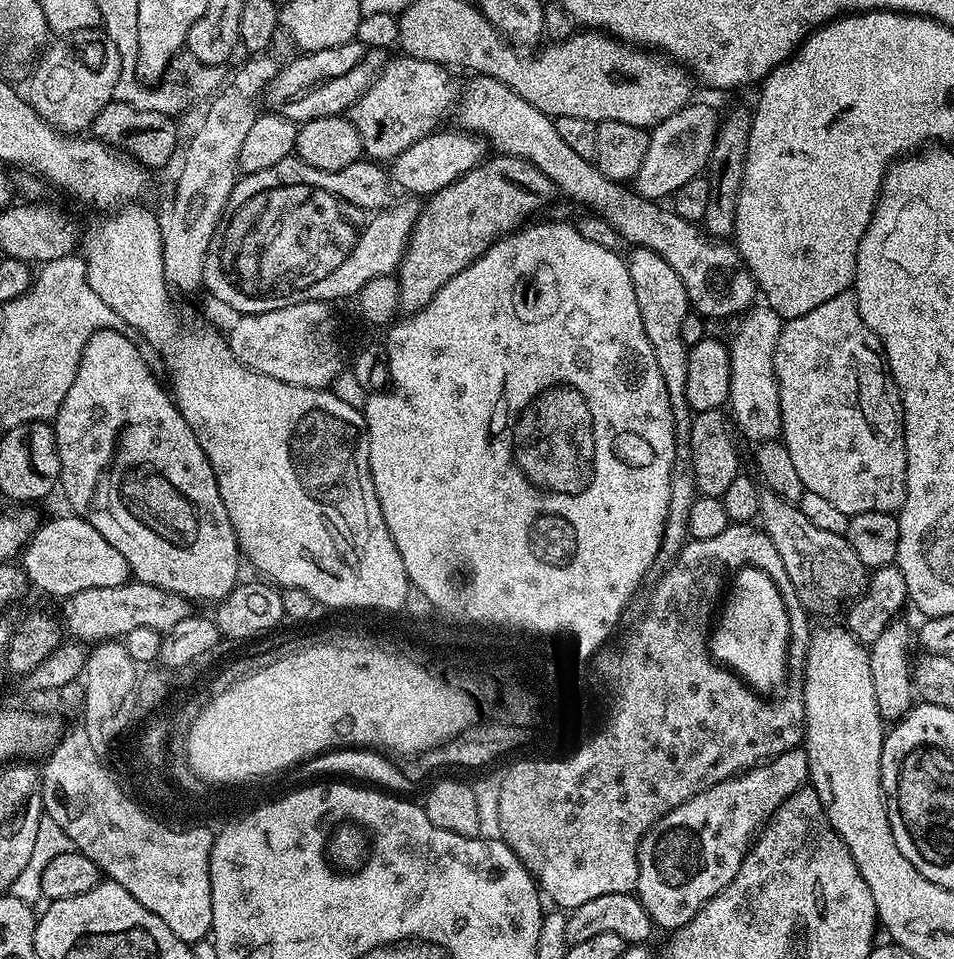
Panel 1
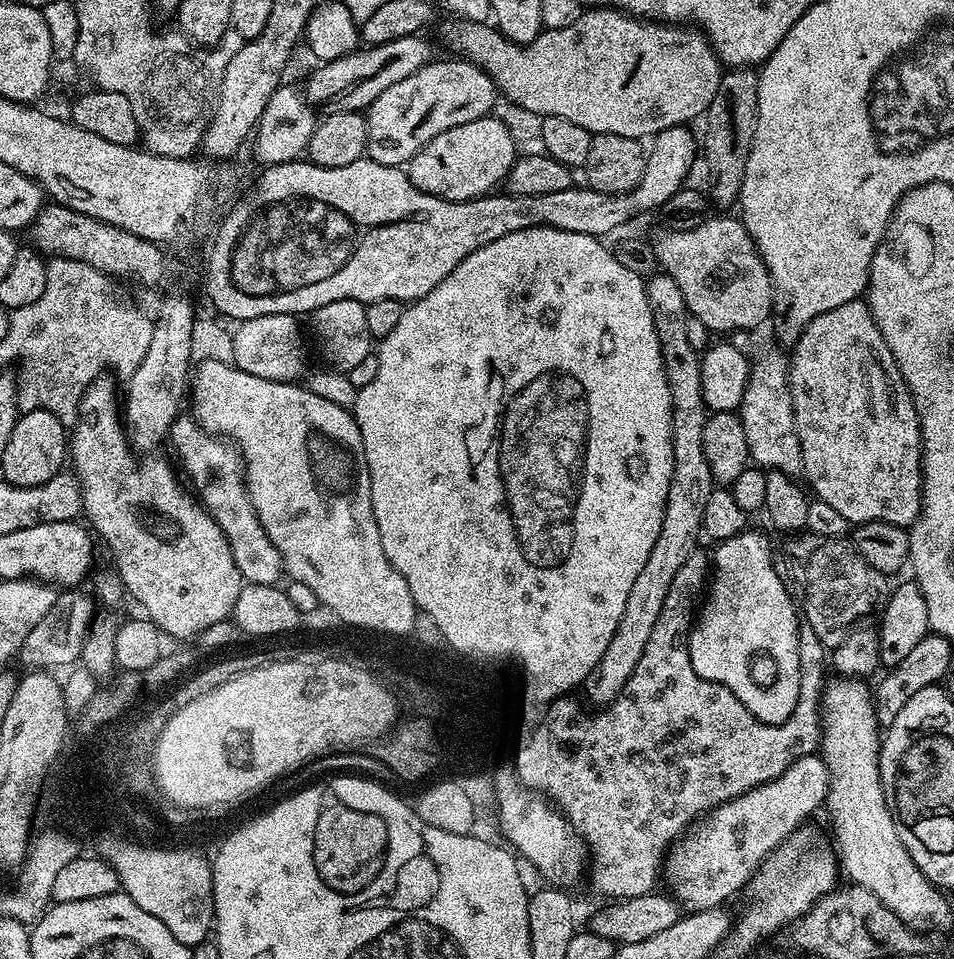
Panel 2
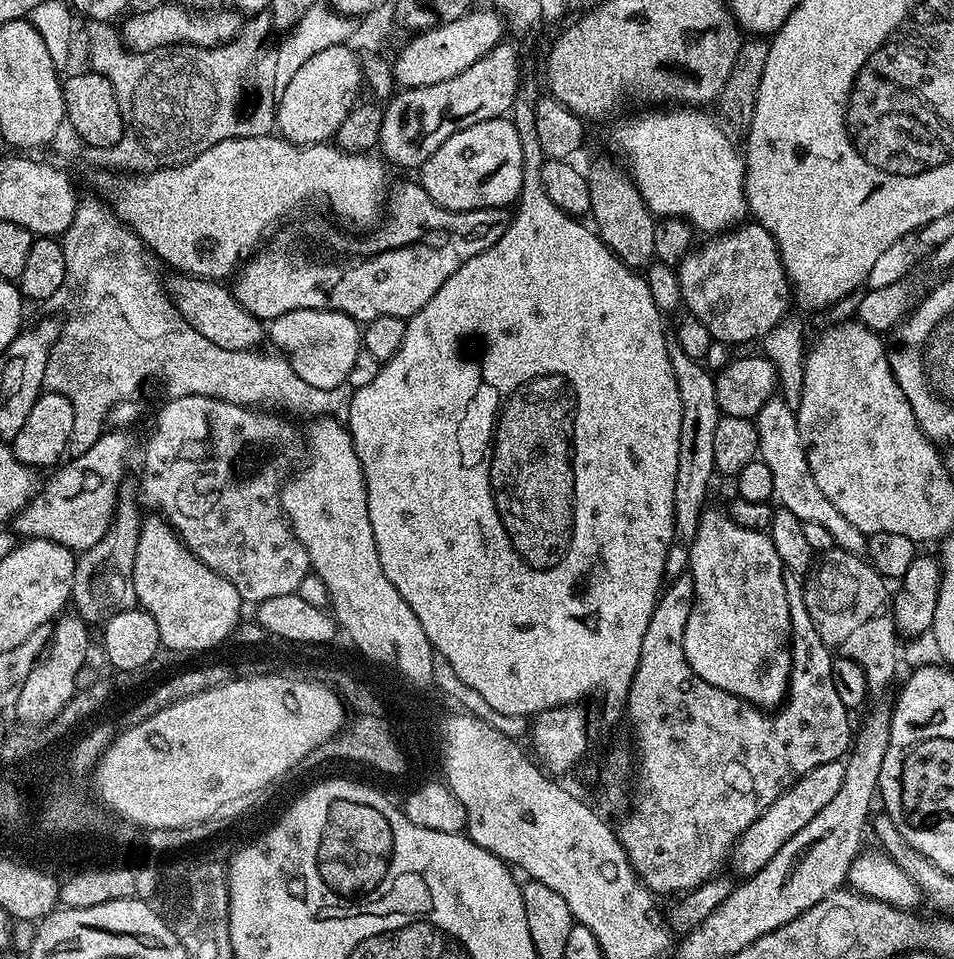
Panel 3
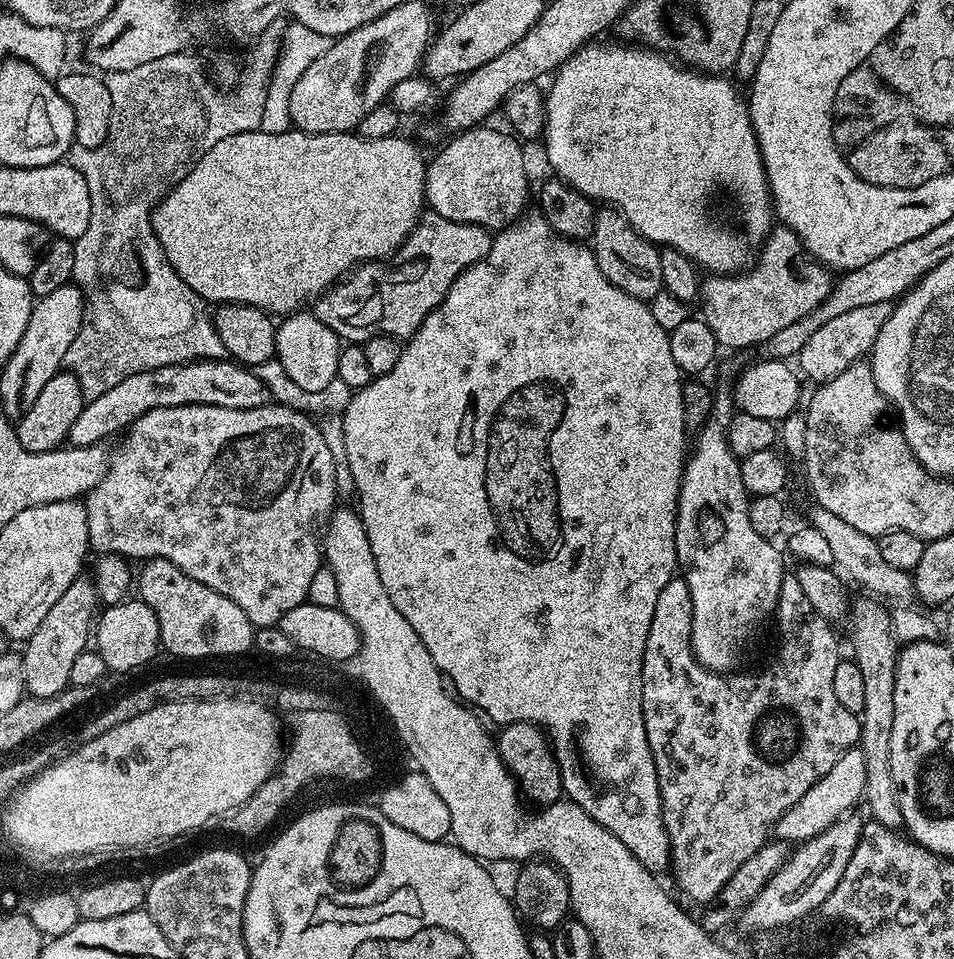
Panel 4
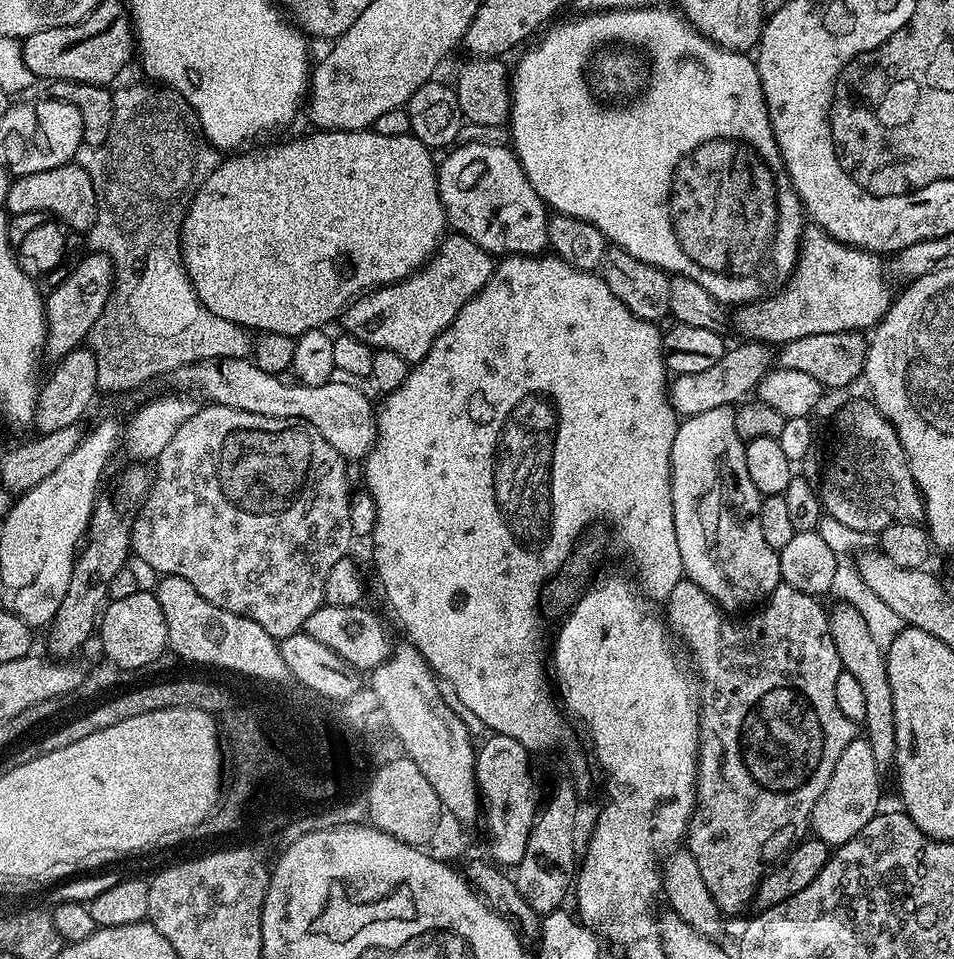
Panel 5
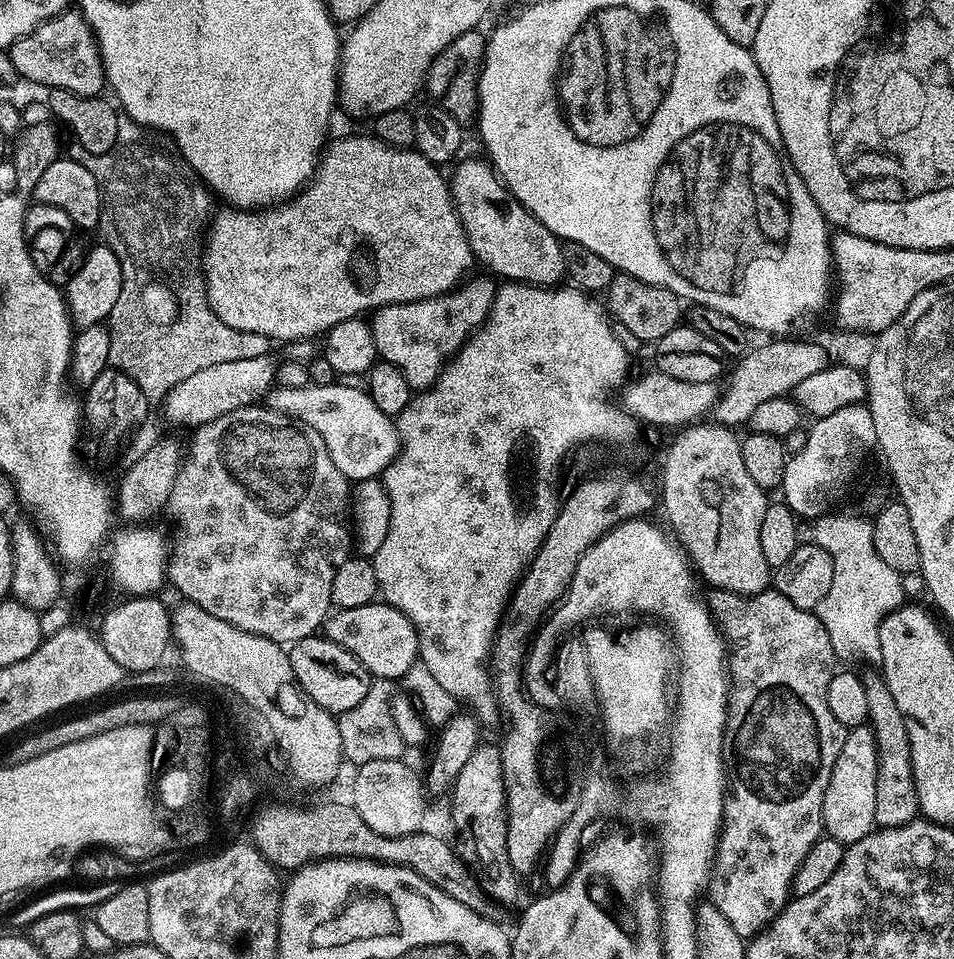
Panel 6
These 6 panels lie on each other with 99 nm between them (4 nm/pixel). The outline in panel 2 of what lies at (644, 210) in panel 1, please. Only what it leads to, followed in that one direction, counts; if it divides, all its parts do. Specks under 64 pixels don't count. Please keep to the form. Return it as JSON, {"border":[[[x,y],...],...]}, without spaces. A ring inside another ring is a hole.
{"border":[[[720,214],[720,217],[709,218],[704,220],[698,226],[694,226],[694,230],[682,230],[681,232],[673,232],[671,230],[661,231],[661,236],[654,240],[657,254],[657,262],[662,269],[663,275],[674,278],[674,282],[678,282],[678,290],[682,290],[682,294],[686,298],[686,306],[691,316],[698,318],[698,322],[702,322],[702,326],[706,326],[709,333],[716,332],[740,332],[743,328],[756,328],[760,323],[767,321],[772,315],[772,279],[764,265],[764,259],[760,257],[760,252],[756,249],[756,243],[750,238],[750,234],[746,230],[744,221],[732,214]]]}

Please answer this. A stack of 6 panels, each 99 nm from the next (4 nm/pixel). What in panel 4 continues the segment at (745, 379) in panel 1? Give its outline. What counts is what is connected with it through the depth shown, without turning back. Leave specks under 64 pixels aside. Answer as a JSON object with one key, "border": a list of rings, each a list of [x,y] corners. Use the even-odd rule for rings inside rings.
{"border":[[[819,506],[813,507],[813,509],[810,524],[826,538],[827,545],[831,547],[833,554],[833,565],[849,581],[852,579],[854,583],[861,584],[862,587],[870,591],[867,593],[876,598],[889,596],[892,600],[900,600],[903,596],[911,597],[913,595],[911,575],[897,570],[895,566],[890,566],[882,559],[882,553],[878,551],[877,537],[862,534],[862,530],[854,530],[854,526],[850,526],[850,522],[842,522],[842,518],[838,518],[838,514],[830,514]]]}

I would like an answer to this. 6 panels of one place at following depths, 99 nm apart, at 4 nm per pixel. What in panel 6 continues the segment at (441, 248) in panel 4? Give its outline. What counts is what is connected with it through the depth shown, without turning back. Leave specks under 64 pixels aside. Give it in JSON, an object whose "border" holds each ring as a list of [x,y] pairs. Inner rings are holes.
{"border":[[[491,275],[465,279],[455,290],[429,300],[388,304],[371,313],[374,346],[379,359],[396,364],[414,390],[431,388],[445,364],[459,352],[469,336],[488,319],[496,297],[497,281]]]}

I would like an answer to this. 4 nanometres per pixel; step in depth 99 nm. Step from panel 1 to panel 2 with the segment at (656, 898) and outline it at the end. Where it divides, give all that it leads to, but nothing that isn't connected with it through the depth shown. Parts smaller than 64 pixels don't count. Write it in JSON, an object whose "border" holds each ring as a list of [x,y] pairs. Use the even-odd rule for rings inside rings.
{"border":[[[813,754],[810,756],[803,756],[802,758],[798,758],[795,760],[791,766],[786,769],[786,771],[781,774],[778,778],[774,778],[770,782],[766,782],[762,786],[758,786],[754,790],[750,790],[746,794],[739,796],[738,798],[734,798],[733,800],[728,800],[724,804],[718,805],[716,808],[713,808],[711,812],[708,813],[707,816],[703,817],[693,827],[691,830],[684,833],[683,836],[680,837],[679,840],[676,841],[675,844],[672,845],[670,851],[667,853],[666,859],[662,865],[662,880],[663,883],[668,883],[667,891],[671,893],[675,899],[679,900],[681,905],[685,909],[701,912],[702,910],[710,910],[711,908],[719,908],[721,906],[727,905],[727,900],[731,898],[735,892],[743,893],[745,889],[748,887],[749,880],[752,879],[752,876],[755,872],[757,872],[760,868],[760,863],[766,859],[773,850],[780,845],[788,835],[792,832],[796,831],[797,828],[801,827],[805,823],[804,820],[808,815],[811,814],[812,811],[815,810],[816,807],[823,805],[825,801],[828,799],[828,768],[824,765],[823,759],[819,755]]]}

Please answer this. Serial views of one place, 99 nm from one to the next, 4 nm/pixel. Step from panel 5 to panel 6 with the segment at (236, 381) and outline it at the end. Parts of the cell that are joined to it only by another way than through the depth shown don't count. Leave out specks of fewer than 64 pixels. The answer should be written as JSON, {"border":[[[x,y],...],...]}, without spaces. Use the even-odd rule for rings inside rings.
{"border":[[[310,382],[304,388],[276,386],[267,393],[266,407],[310,426],[310,430],[318,430],[330,450],[330,458],[334,458],[334,466],[338,466],[348,481],[370,480],[383,474],[396,459],[400,436],[393,417],[382,414],[363,387],[351,388],[348,384],[351,383],[316,385]]]}

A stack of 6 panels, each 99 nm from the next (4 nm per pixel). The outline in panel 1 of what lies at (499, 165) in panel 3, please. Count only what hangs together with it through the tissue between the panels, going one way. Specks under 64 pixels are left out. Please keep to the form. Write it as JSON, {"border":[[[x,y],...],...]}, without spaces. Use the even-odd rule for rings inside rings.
{"border":[[[463,130],[444,131],[434,131],[414,142],[414,146],[406,146],[406,150],[402,150],[402,154],[398,154],[395,160],[391,161],[390,176],[397,189],[416,198],[427,198],[450,186],[450,182],[454,182],[462,174],[484,163],[486,148],[479,139],[473,138]]]}

